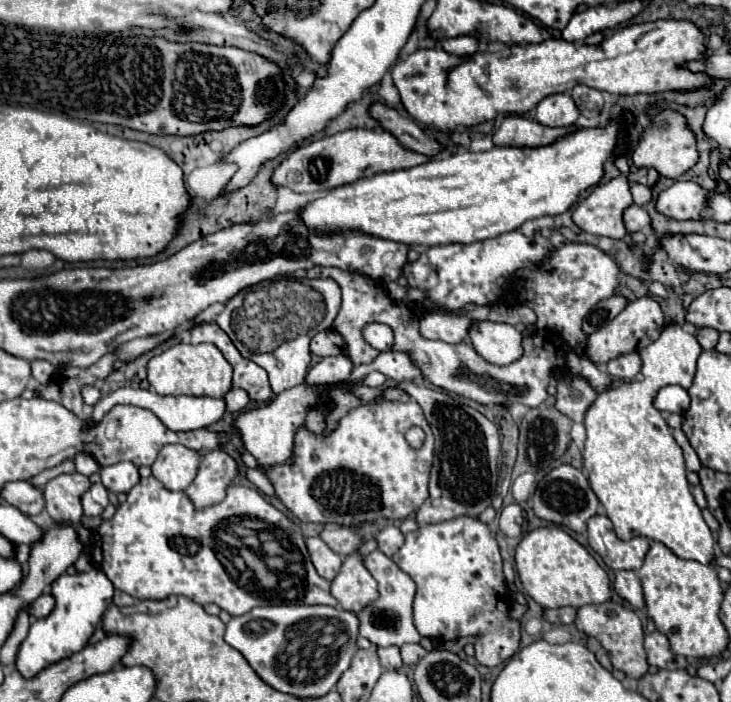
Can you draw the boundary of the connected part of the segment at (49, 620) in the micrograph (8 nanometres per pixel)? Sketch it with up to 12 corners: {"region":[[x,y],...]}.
{"region":[[99,568],[61,574],[17,652],[23,678],[79,652],[113,604]]}

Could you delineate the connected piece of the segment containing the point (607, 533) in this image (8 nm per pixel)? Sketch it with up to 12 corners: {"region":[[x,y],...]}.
{"region":[[607,516],[587,522],[589,546],[613,570],[639,570],[649,540],[619,540]]}

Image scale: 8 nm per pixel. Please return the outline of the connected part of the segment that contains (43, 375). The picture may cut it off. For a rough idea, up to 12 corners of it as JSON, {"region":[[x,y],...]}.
{"region":[[33,360],[31,372],[39,384],[53,378],[55,366],[45,360]]}

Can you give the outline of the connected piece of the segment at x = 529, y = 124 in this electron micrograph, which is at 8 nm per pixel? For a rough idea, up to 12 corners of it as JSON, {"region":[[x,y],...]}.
{"region":[[509,114],[495,130],[495,146],[545,146],[573,128],[551,128]]}

